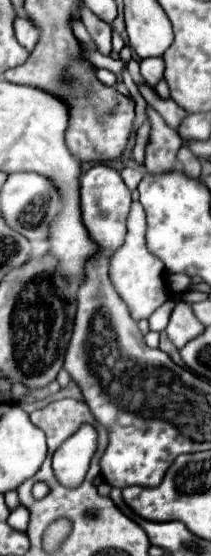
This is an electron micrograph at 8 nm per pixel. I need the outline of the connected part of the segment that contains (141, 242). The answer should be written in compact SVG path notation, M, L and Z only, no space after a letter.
M132 202L130 214L128 214L128 234L124 244L110 256L110 278L114 284L114 290L118 292L118 296L126 302L130 316L138 322L142 318L148 318L160 304L164 304L170 298L170 288L166 282L166 272L162 278L162 262L158 258L154 258L154 254L150 254L146 250L146 214L140 202Z

